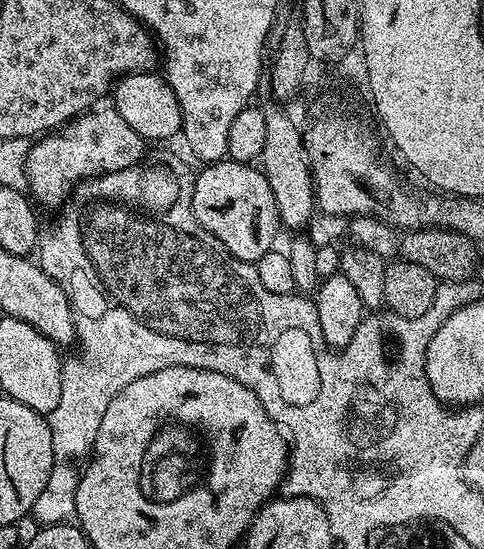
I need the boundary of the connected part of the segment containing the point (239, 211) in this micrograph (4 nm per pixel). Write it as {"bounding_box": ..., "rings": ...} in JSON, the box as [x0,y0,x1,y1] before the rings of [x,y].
{"bounding_box":[193,158,282,262],"rings":[[[226,158],[204,165],[200,170],[193,182],[193,213],[199,218],[199,226],[215,234],[235,258],[250,262],[263,258],[278,243],[277,228],[282,223],[262,169]]]}

